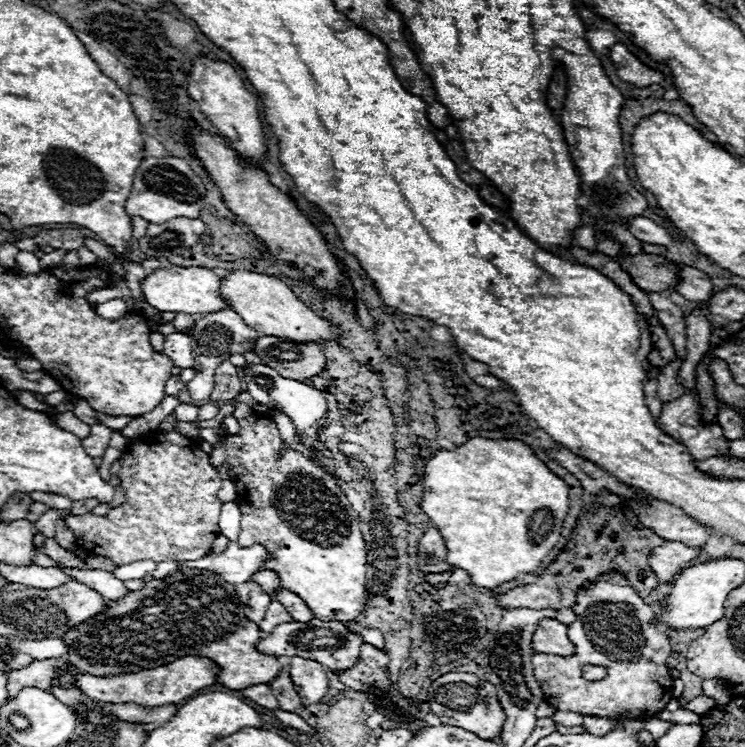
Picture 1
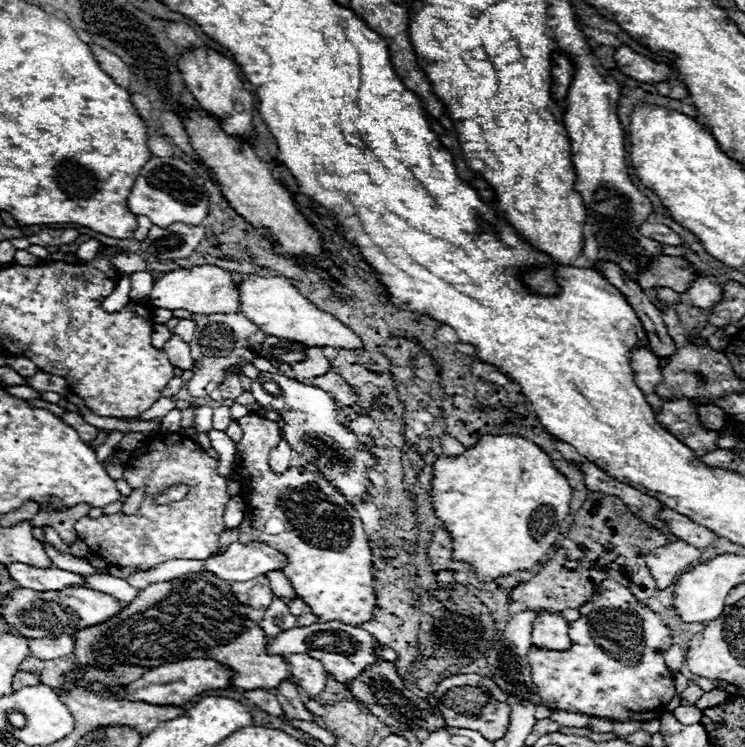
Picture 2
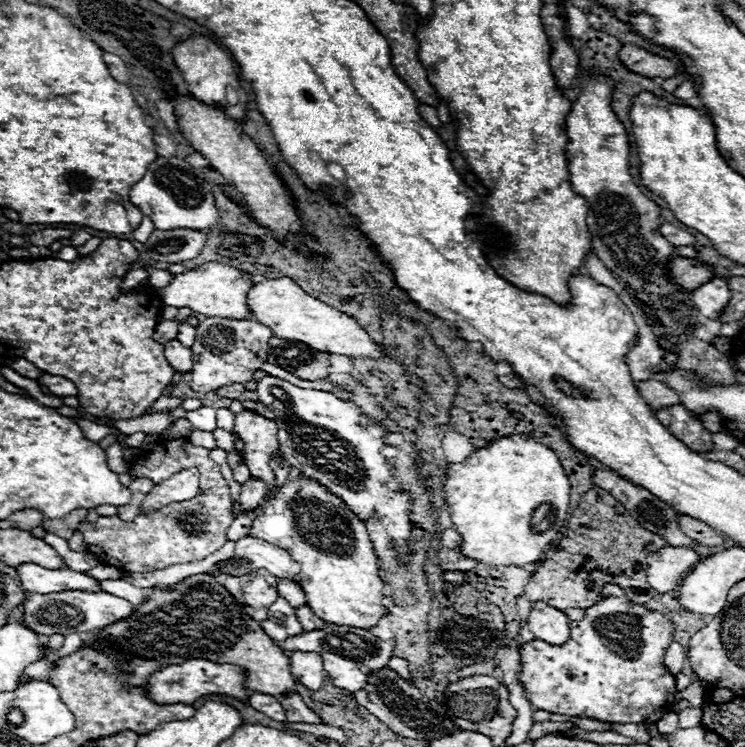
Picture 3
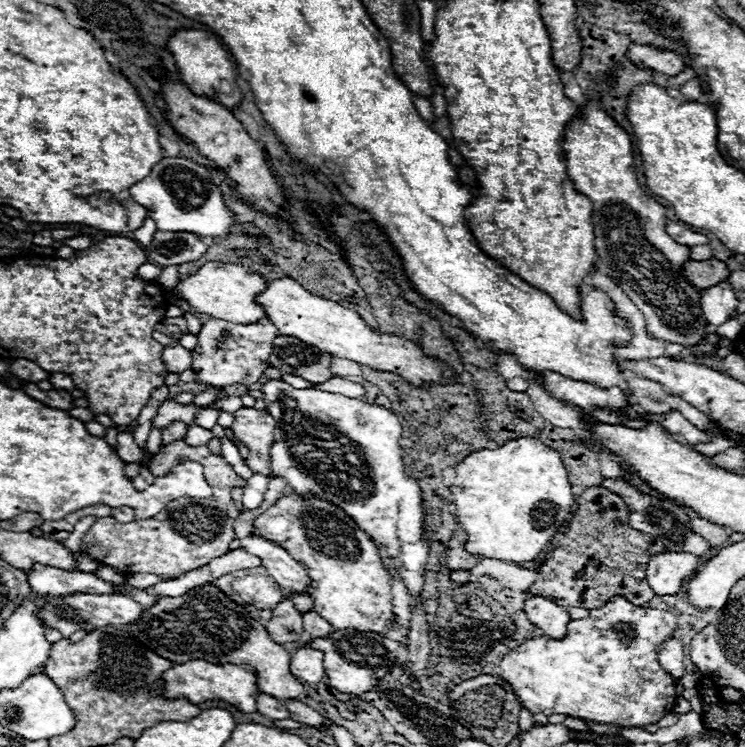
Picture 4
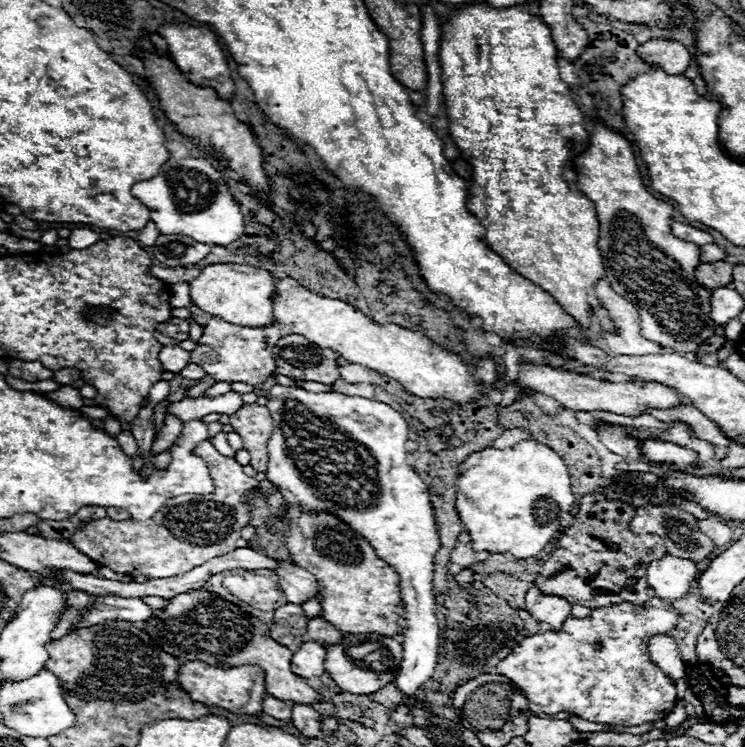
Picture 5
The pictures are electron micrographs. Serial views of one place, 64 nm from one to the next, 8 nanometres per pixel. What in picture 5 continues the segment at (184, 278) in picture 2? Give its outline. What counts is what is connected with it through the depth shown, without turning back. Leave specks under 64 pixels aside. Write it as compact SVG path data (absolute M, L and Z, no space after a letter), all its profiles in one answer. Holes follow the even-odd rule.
M208 264L200 270L200 276L188 282L190 300L212 316L238 326L266 326L274 322L272 314L272 292L274 280L268 270L244 266L244 264Z

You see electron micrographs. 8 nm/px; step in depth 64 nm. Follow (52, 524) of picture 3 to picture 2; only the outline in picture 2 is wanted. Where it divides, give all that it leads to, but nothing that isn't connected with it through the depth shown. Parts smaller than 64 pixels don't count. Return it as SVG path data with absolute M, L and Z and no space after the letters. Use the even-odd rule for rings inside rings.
M76 504L64 512L52 512L52 510L46 510L44 512L40 510L34 518L32 518L32 526L42 526L42 524L48 524L52 526L58 536L70 546L74 540L76 540L76 532L74 532L74 520L82 518L84 514L88 514L92 510L90 504Z

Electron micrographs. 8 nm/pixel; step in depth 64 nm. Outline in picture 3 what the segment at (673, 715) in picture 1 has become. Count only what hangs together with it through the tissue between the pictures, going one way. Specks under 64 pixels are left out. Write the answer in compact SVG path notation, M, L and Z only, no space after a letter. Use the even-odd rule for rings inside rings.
M684 708L684 710L678 712L678 718L680 718L682 728L692 728L692 726L700 724L702 710L700 708Z

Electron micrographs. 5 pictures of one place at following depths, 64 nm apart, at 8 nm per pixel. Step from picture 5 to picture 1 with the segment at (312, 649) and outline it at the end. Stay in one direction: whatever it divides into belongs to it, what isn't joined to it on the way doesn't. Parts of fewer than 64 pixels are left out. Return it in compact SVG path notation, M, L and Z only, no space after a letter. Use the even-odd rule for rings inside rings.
M294 656L288 674L290 674L290 680L300 694L302 706L318 704L326 696L328 678L326 678L326 672L324 672L322 664L314 662L314 660Z

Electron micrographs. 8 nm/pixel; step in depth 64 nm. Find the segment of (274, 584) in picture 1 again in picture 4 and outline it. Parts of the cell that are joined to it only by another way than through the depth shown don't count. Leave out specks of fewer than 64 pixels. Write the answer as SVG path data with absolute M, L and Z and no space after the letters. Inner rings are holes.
M286 594L290 600L294 600L294 604L298 606L300 612L312 610L312 598L308 594Z

